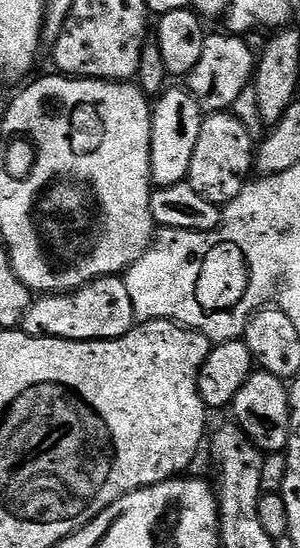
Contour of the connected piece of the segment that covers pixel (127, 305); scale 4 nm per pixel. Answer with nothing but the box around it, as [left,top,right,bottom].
[21,276,136,342]

